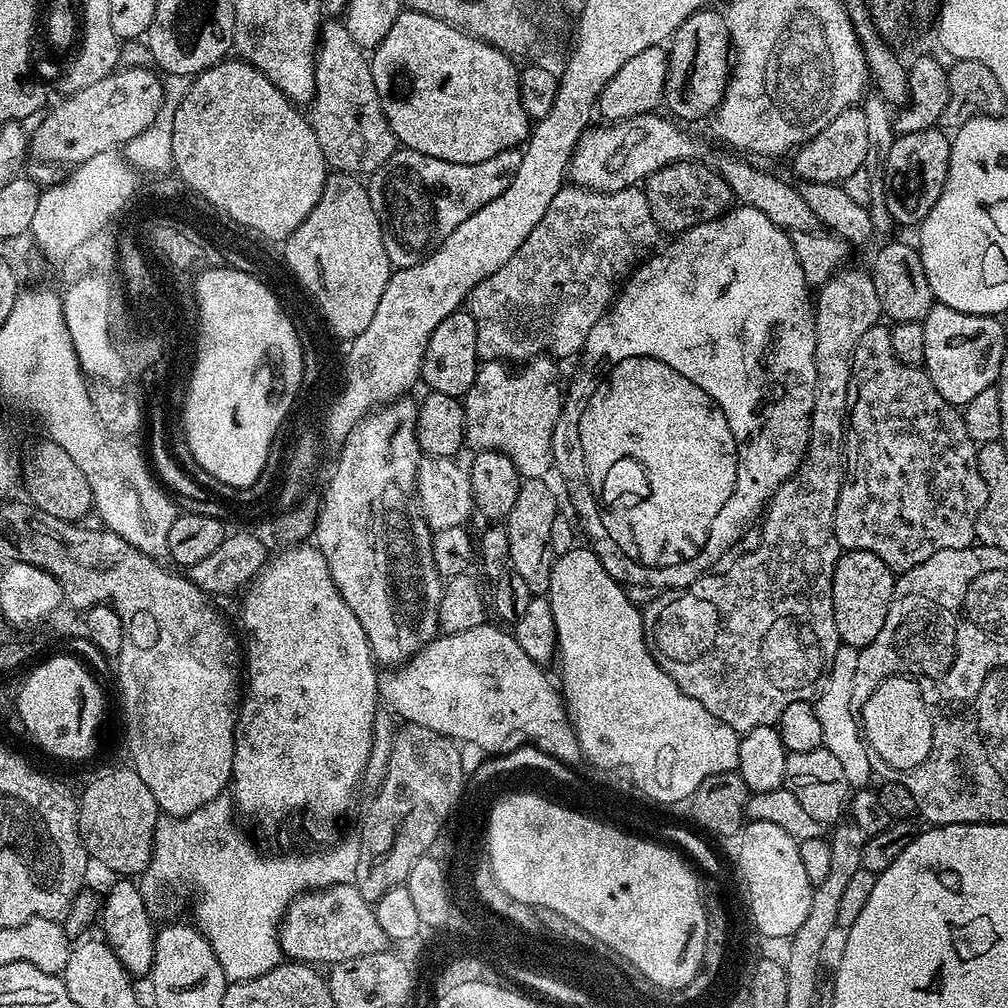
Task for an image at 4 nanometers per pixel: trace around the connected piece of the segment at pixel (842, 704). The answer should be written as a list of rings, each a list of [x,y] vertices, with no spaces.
[[[841,644],[834,654],[826,673],[826,679],[814,701],[818,722],[822,725],[822,738],[826,750],[842,762],[842,770],[846,774],[849,789],[864,790],[869,787],[872,780],[872,760],[862,729],[858,723],[857,713],[854,711],[852,695],[854,694],[854,674],[858,671],[858,658],[860,649]]]

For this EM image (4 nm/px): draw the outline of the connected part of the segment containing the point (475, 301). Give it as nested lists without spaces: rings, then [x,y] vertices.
[[[575,186],[561,188],[560,193],[553,198],[546,212],[542,214],[542,220],[534,226],[534,230],[530,230],[530,234],[518,246],[516,253],[500,269],[494,274],[487,276],[479,286],[472,289],[468,294],[466,311],[476,319],[476,350],[479,359],[484,362],[490,360],[501,362],[520,360],[516,362],[527,362],[543,357],[545,354],[552,358],[572,355],[572,357],[575,357],[583,349],[586,338],[594,326],[594,322],[598,322],[598,318],[602,318],[604,313],[608,311],[614,297],[617,295],[618,289],[648,259],[650,253],[657,247],[656,235],[658,235],[658,229],[654,218],[650,214],[650,204],[646,198],[646,194],[639,187],[623,188],[617,192],[590,192],[586,188]]]

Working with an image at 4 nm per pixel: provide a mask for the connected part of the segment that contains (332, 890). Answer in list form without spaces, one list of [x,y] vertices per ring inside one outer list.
[[[351,883],[329,884],[323,890],[309,890],[293,898],[284,912],[278,929],[280,937],[280,951],[289,961],[303,962],[321,966],[331,966],[338,962],[346,962],[346,958],[358,958],[362,954],[387,952],[390,948],[390,939],[386,930],[378,926],[378,918],[373,905],[367,900],[357,897],[355,887]]]

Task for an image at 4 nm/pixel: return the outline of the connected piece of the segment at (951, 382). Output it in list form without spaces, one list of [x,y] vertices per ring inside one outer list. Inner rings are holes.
[[[933,303],[922,323],[926,330],[926,358],[922,365],[934,382],[938,394],[946,402],[963,406],[982,394],[982,390],[993,387],[1000,379],[1004,348],[1004,328],[996,316],[979,316],[950,306]]]

